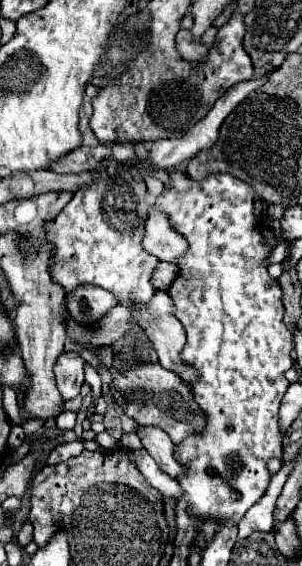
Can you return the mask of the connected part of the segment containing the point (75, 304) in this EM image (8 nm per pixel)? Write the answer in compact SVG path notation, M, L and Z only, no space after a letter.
M83 284L73 292L65 292L67 312L83 324L99 320L109 308L113 308L115 302L117 300L111 292L105 292L103 288L97 288L93 284Z

